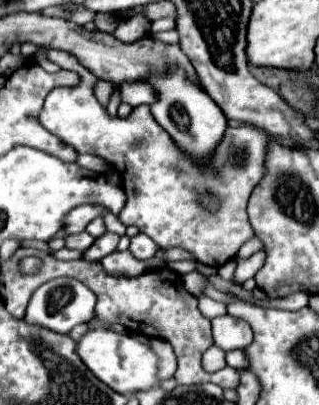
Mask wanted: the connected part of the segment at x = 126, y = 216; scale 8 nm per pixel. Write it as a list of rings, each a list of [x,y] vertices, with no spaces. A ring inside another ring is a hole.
[[[49,49],[46,58],[65,70],[73,70],[73,72],[81,74],[81,82],[73,88],[53,88],[49,92],[49,96],[45,98],[45,106],[41,110],[39,122],[45,130],[49,130],[57,138],[61,138],[61,142],[73,146],[77,152],[89,152],[89,154],[101,156],[119,172],[121,188],[127,194],[127,204],[125,204],[123,212],[119,214],[119,220],[125,226],[137,226],[143,234],[147,234],[153,242],[157,242],[159,248],[179,246],[179,248],[191,252],[201,264],[207,264],[207,266],[219,268],[225,262],[229,262],[231,258],[235,258],[237,250],[247,240],[253,238],[253,228],[247,220],[245,208],[247,208],[247,200],[249,200],[253,188],[259,184],[259,180],[265,174],[263,162],[265,162],[265,152],[267,152],[267,136],[253,128],[231,128],[229,126],[225,130],[221,142],[217,144],[217,150],[213,150],[213,154],[205,162],[193,162],[193,158],[185,158],[185,154],[181,154],[181,150],[177,150],[177,146],[173,146],[173,138],[169,138],[169,134],[165,134],[165,130],[161,130],[161,126],[157,126],[155,118],[149,112],[149,106],[133,108],[133,112],[127,118],[111,118],[93,94],[93,84],[97,82],[97,78],[91,72],[87,72],[77,62],[75,56],[61,50]],[[201,194],[213,194],[215,198],[217,198],[217,194],[221,194],[219,208],[215,212],[205,210],[197,202],[197,198],[201,198]]]

